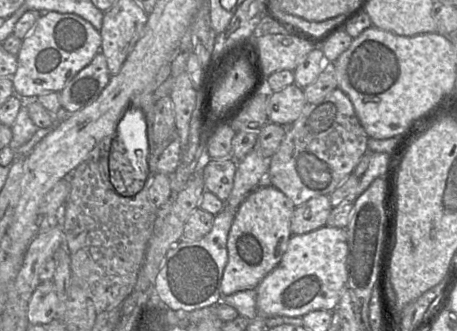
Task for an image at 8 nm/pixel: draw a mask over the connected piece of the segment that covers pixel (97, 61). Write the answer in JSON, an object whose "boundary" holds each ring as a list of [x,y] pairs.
{"boundary":[[[98,52],[59,93],[61,107],[73,114],[94,102],[110,80],[104,54]]]}

